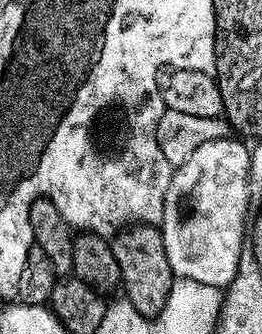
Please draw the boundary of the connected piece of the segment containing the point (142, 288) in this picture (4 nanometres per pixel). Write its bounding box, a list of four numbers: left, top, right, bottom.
[111,224,175,318]

